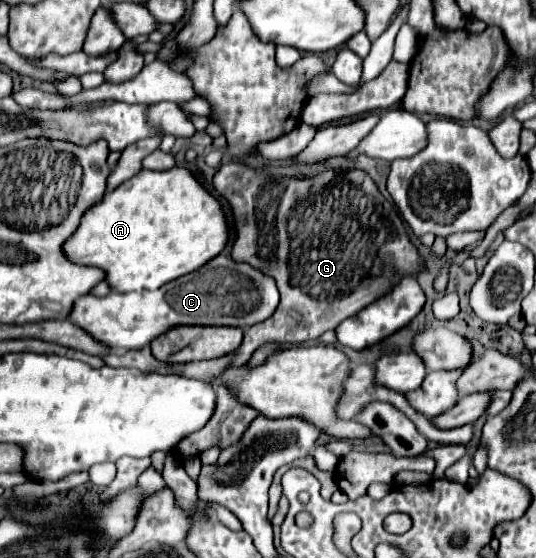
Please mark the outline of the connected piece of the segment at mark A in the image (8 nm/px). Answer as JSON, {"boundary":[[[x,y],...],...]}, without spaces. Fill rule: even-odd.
{"boundary":[[[175,166],[171,170],[165,170],[165,172],[155,172],[155,170],[141,170],[137,176],[133,176],[131,180],[123,182],[119,188],[115,188],[113,192],[105,194],[103,202],[99,202],[99,206],[93,206],[93,210],[87,210],[87,214],[83,216],[83,222],[77,230],[77,234],[73,234],[71,240],[67,240],[67,246],[63,246],[63,250],[67,250],[67,256],[77,262],[77,264],[89,264],[89,266],[99,266],[101,270],[107,272],[107,282],[113,290],[117,292],[131,292],[131,290],[155,290],[155,288],[161,288],[163,284],[179,278],[179,276],[185,276],[187,272],[193,272],[197,268],[201,268],[203,264],[207,264],[209,260],[213,260],[217,254],[223,252],[223,248],[227,246],[229,242],[229,224],[227,224],[227,218],[223,214],[223,208],[221,208],[221,202],[195,178],[195,174],[183,166]]]}

